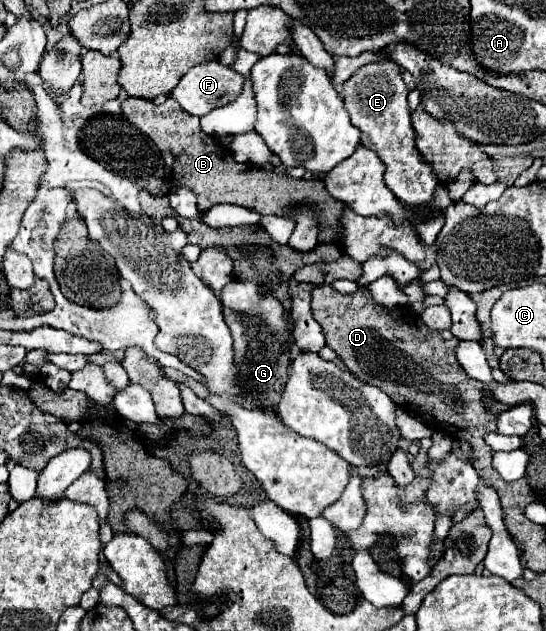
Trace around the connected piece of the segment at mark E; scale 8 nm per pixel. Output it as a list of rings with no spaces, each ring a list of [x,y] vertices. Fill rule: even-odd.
[[[371,62],[369,66],[361,66],[361,70],[357,70],[357,74],[353,74],[353,78],[349,78],[347,82],[343,82],[341,86],[341,98],[345,102],[347,112],[351,114],[351,122],[355,128],[361,130],[361,144],[369,150],[373,150],[381,162],[385,164],[385,184],[387,188],[399,198],[399,202],[403,202],[403,206],[411,206],[411,208],[425,208],[433,204],[433,194],[437,188],[437,176],[433,172],[433,168],[421,160],[417,146],[415,146],[415,130],[411,126],[411,110],[409,106],[401,100],[407,100],[407,84],[401,78],[401,68],[395,62]]]

